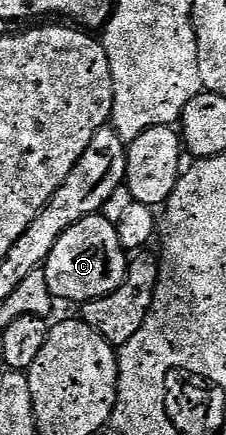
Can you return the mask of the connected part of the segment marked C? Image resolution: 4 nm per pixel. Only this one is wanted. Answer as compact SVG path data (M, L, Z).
M100 213L85 217L77 221L77 225L69 225L69 229L57 237L53 253L49 253L41 268L45 273L45 281L49 281L49 293L56 300L68 299L75 305L82 305L111 295L124 281L129 255L123 250L121 237L117 237L114 222L105 216Z

